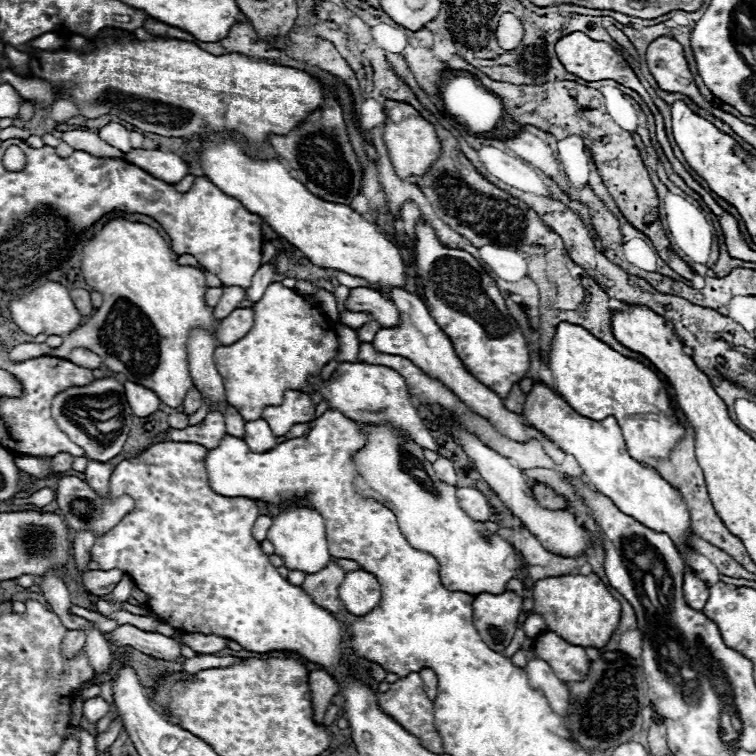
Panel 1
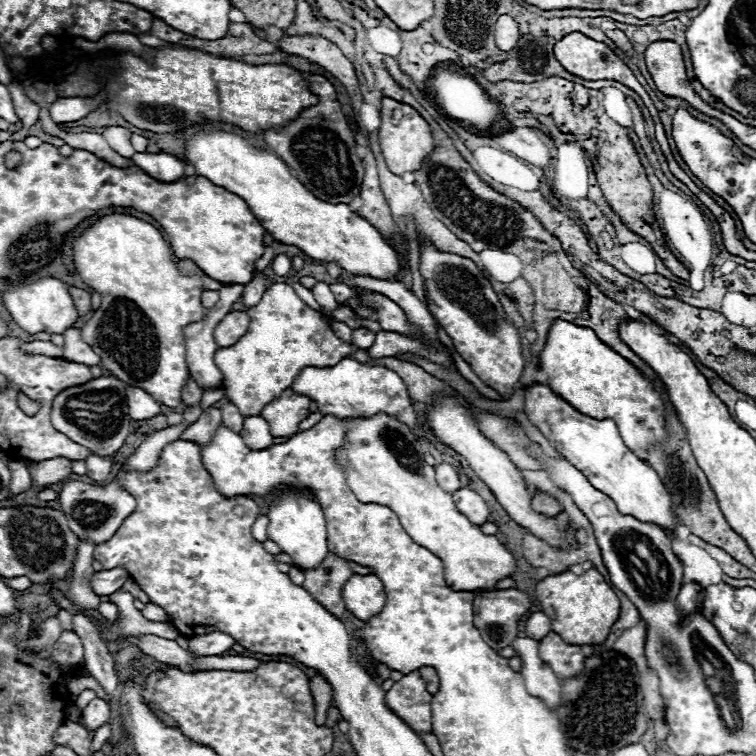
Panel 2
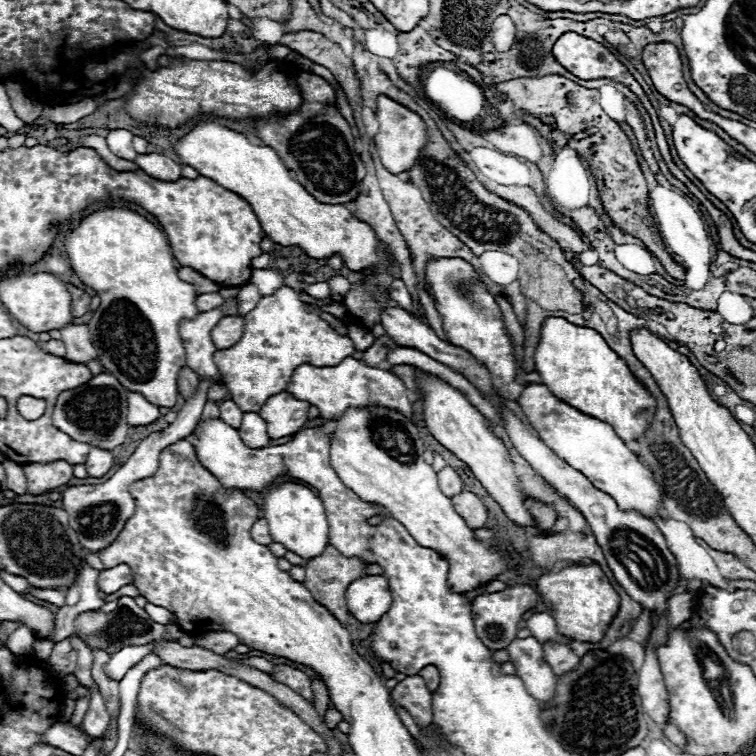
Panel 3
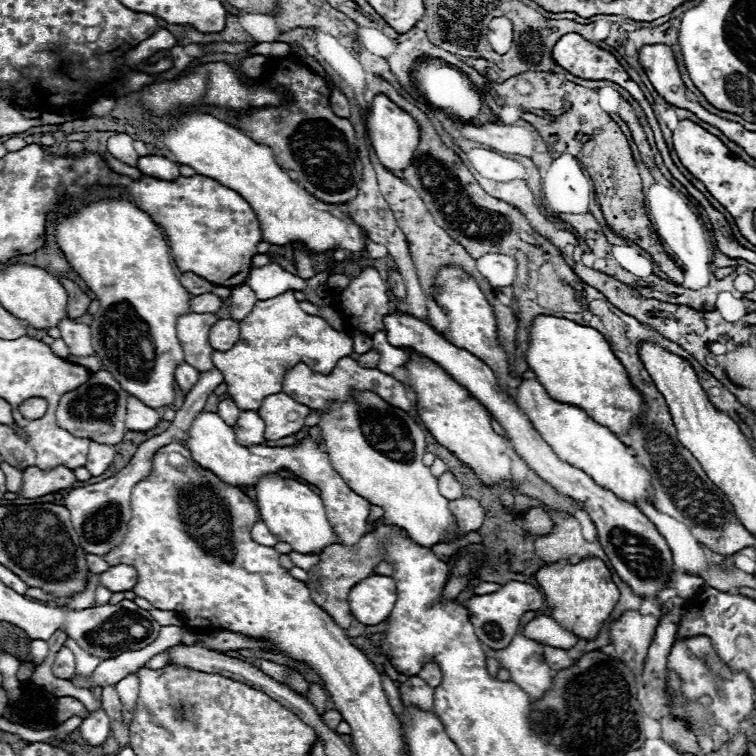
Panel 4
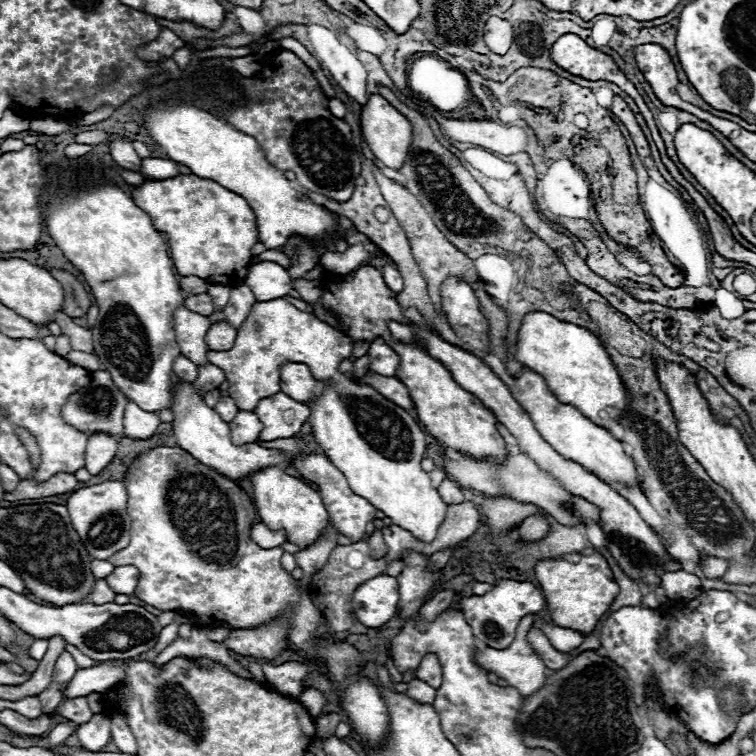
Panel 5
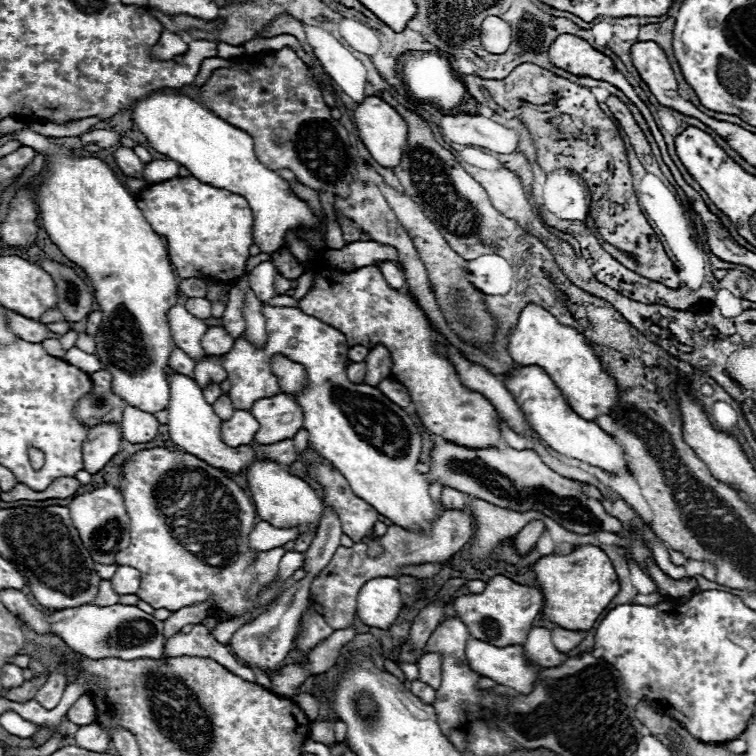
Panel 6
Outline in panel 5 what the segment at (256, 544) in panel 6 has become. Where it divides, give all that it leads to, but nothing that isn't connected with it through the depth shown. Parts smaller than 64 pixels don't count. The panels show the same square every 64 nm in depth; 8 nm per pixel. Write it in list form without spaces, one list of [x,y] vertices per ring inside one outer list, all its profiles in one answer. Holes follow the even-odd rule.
[[[254,524],[252,526],[252,534],[250,534],[252,542],[258,544],[260,548],[274,548],[286,542],[286,532],[284,530],[270,530],[266,524]]]

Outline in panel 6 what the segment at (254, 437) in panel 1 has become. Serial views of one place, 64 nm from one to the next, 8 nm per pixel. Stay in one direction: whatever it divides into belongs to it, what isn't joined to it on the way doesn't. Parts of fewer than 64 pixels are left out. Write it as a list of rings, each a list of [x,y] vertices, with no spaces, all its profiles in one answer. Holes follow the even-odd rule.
[[[236,410],[232,418],[222,422],[220,436],[228,446],[244,446],[254,440],[254,434],[260,430],[260,424],[248,410]]]

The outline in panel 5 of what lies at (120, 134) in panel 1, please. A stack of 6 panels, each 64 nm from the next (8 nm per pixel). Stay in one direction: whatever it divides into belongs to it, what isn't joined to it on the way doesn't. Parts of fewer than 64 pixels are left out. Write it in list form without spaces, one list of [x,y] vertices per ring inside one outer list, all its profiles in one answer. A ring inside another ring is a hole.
[[[124,140],[110,142],[110,154],[112,154],[112,158],[118,166],[122,166],[126,170],[132,170],[132,172],[140,172],[142,158],[134,152],[130,142],[124,142]]]

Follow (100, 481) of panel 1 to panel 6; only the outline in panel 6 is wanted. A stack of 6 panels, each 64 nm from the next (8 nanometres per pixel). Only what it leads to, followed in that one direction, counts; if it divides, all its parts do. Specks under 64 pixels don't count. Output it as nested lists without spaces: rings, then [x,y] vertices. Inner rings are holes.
[[[102,422],[88,428],[88,436],[84,440],[84,470],[96,474],[102,470],[108,460],[120,452],[120,426],[114,422]]]

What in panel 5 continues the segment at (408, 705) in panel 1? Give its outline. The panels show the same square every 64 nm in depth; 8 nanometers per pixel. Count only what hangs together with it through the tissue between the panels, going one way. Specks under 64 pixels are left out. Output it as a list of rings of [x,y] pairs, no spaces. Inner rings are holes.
[[[412,680],[412,682],[408,682],[408,690],[404,694],[418,700],[420,704],[432,704],[434,696],[436,696],[436,690],[422,680]]]

